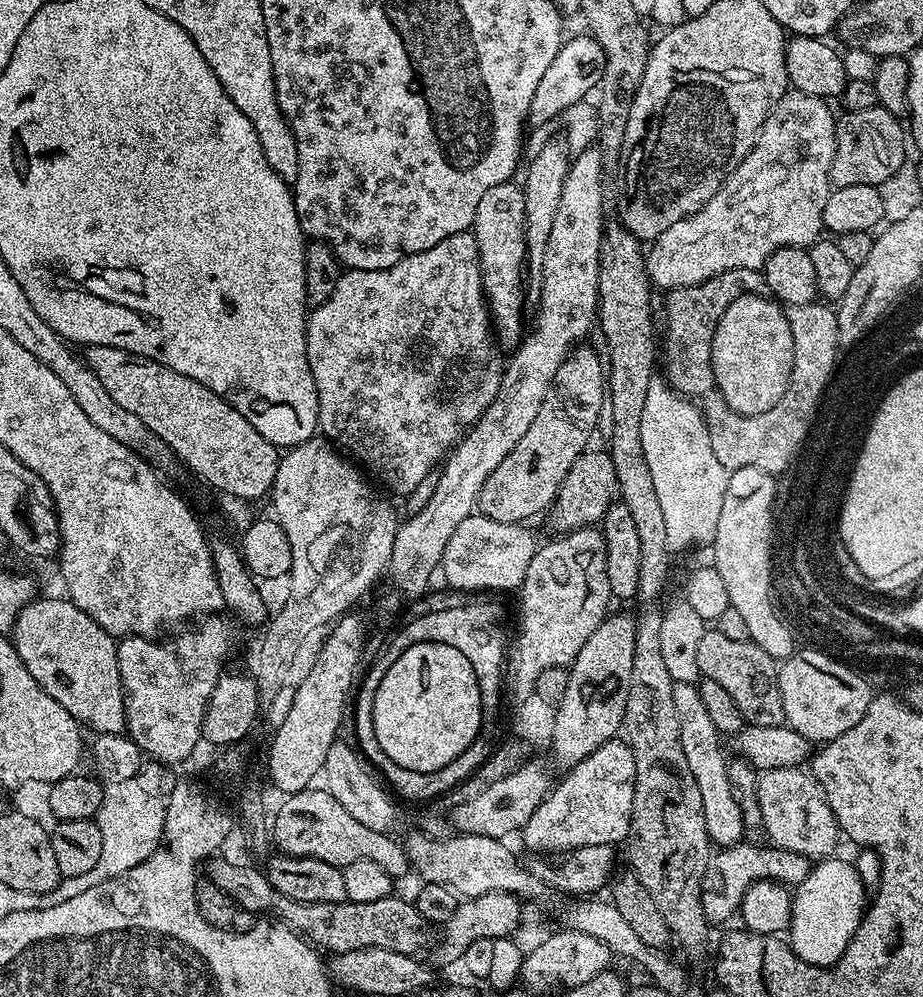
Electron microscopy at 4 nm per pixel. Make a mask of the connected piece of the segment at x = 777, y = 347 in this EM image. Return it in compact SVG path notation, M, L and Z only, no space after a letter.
M759 293L735 299L723 312L712 339L714 382L722 398L726 398L726 406L743 416L766 414L766 410L778 406L782 394L786 394L793 366L794 338L785 309L777 301Z

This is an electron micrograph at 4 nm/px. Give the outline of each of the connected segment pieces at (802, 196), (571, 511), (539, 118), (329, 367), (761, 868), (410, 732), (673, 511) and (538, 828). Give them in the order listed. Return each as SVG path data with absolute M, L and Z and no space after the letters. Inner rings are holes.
M789 90L785 92L782 98L778 98L778 102L770 110L766 122L762 122L760 133L756 136L756 145L750 150L750 154L746 154L746 158L742 158L742 162L724 179L724 185L720 187L718 194L714 194L714 198L710 198L710 202L706 202L706 206L702 206L702 210L682 218L682 222L674 222L674 226L670 226L670 230L666 230L658 239L651 241L650 247L646 252L648 279L652 281L657 289L675 290L677 288L689 288L695 284L706 282L726 270L742 270L743 268L760 270L763 269L764 264L770 258L770 254L774 254L774 250L779 248L807 249L809 244L821 239L822 233L825 231L824 211L826 210L826 198L830 191L830 173L832 171L832 163L834 162L834 150L836 149L837 121L837 117L835 115L832 116L831 110L824 104L827 103L819 96L802 94L795 90Z
M592 451L583 452L574 462L574 466L570 466L566 478L562 478L562 486L552 501L552 507L547 509L546 517L548 516L548 524L553 528L553 533L563 534L599 525L606 510L617 499L615 468L610 452Z
M591 34L576 36L573 40L565 39L560 45L558 54L554 54L554 62L546 69L542 82L538 82L538 90L534 90L534 98L530 98L530 110L527 123L536 128L551 122L555 116L563 117L568 109L576 107L585 99L588 91L595 89L600 82L600 71L604 69L604 51L598 46Z
M471 231L454 234L450 238L438 242L438 246L430 246L430 250L422 250L422 254L410 254L406 258L402 258L402 262L398 262L386 270L350 268L341 271L338 286L334 286L334 294L330 294L330 298L326 302L322 302L322 306L311 309L306 323L308 325L306 350L310 362L310 374L314 374L314 386L318 390L319 431L337 449L347 453L373 481L381 480L392 492L407 494L414 490L422 478L425 478L426 474L430 474L447 457L450 449L460 439L465 429L475 424L478 417L489 408L490 402L497 396L504 377L504 364L500 362L497 345L490 333L488 305L484 303L484 287L480 281L480 259L476 249L476 240L472 237ZM420 368L422 370L434 368L434 372L436 372L436 376L434 376L436 404L388 404L388 392L416 392L416 388L420 388Z
M741 842L732 847L721 847L706 866L701 884L701 906L709 925L724 924L737 915L741 900L752 884L772 880L785 886L801 884L814 867L813 861L802 854L775 846L761 846Z
M422 642L408 648L404 660L396 660L374 694L372 725L378 746L386 758L394 758L398 766L411 772L442 770L446 762L454 762L476 737L476 680L472 680L474 666L458 650L436 642Z
M654 378L643 407L641 434L670 548L678 550L696 543L707 545L718 530L718 514L722 514L722 498L726 498L730 472L714 455L699 407L663 379Z
M623 739L607 740L594 754L590 754L582 762L563 773L560 785L553 787L543 802L530 814L530 822L522 830L524 844L532 854L563 854L572 852L582 846L598 846L610 844L620 846L625 843L630 830L631 810L634 805L635 762L631 746Z

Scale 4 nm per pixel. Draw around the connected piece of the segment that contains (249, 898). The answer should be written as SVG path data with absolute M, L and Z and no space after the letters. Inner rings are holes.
M212 858L207 861L207 883L221 888L236 904L237 909L267 914L287 924L293 932L303 936L309 944L325 953L326 951L328 954L335 954L363 948L385 948L394 950L398 954L416 956L424 947L427 949L433 943L432 936L428 933L430 925L422 918L422 914L418 914L415 903L411 899L403 900L402 897L396 896L397 894L389 894L378 898L378 902L354 902L349 899L340 904L294 902L294 898L286 898L286 894L278 894L278 890L270 886L267 875L261 869L259 872L256 868L243 868L240 864L231 864L228 860L220 859Z

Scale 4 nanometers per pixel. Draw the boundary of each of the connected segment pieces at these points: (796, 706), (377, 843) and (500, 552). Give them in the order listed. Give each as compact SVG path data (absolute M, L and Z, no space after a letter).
M797 650L779 665L776 677L782 694L784 724L798 730L802 738L827 742L846 734L866 714L873 689L859 676L855 667L823 650Z
M309 786L301 792L285 795L280 809L270 820L270 840L285 856L313 856L318 862L326 862L330 866L343 870L350 862L369 860L378 862L386 875L399 878L409 874L410 865L405 852L405 845L386 832L375 832L362 826L350 813L330 794L324 786Z
M473 514L462 518L462 523L457 526L454 530L454 534L450 534L450 540L446 542L446 550L440 558L440 563L438 565L439 571L442 573L444 571L444 580L449 589L459 590L461 593L464 592L476 592L479 588L512 588L512 590L519 589L520 585L524 583L526 578L526 566L530 566L530 558L534 558L538 547L538 539L534 533L528 529L528 526L524 524L507 524L506 522L494 522L494 518L485 516L483 514Z

